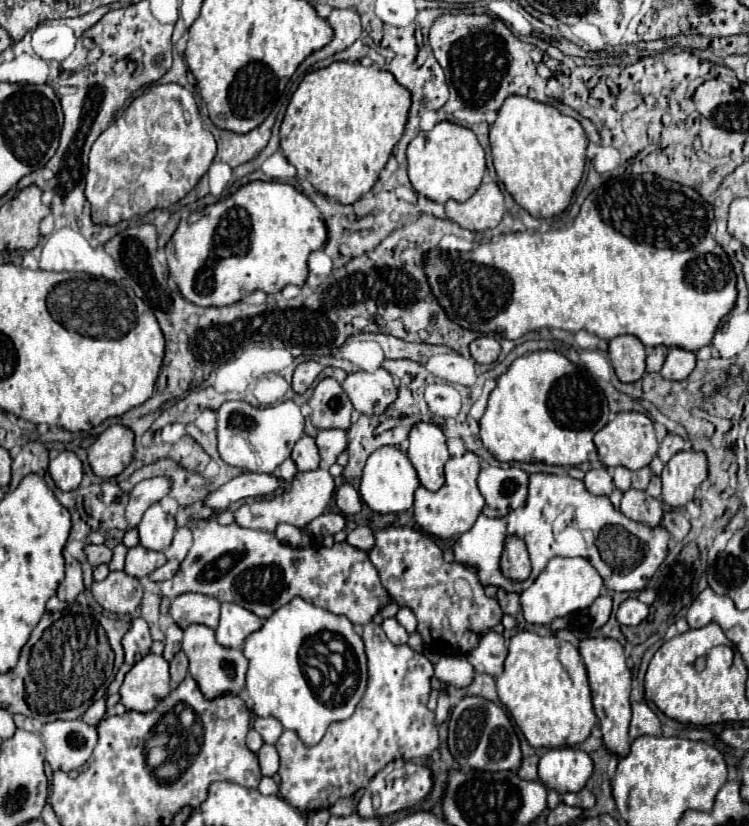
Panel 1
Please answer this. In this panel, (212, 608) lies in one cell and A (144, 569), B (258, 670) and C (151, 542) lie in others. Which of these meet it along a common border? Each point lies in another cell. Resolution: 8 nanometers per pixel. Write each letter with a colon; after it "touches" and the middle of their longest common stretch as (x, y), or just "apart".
A: apart
B: apart
C: apart

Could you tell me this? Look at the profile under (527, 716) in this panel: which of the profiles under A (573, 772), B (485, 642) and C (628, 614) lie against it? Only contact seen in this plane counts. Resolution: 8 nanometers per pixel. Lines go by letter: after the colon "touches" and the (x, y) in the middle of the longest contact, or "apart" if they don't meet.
A: touches (564, 746)
B: touches (505, 657)
C: apart

